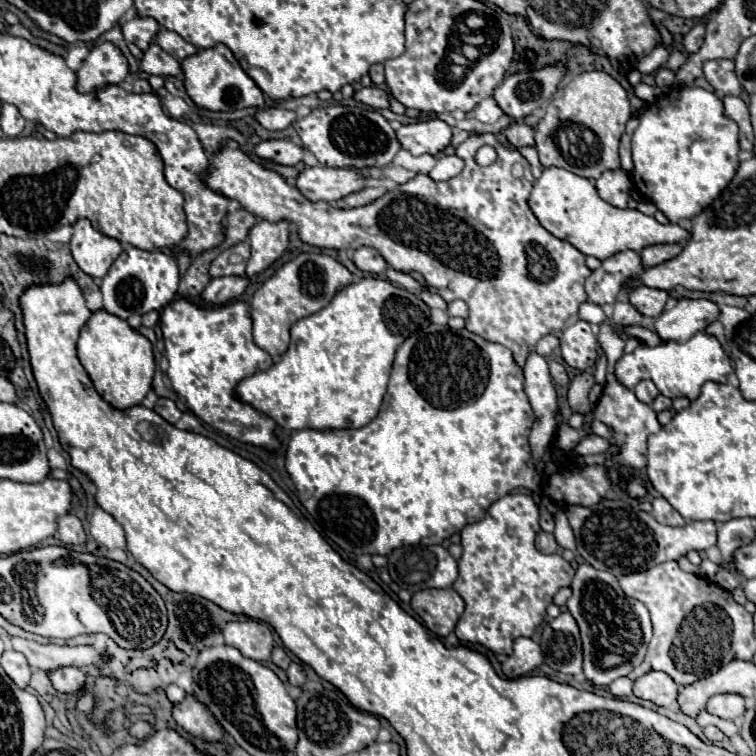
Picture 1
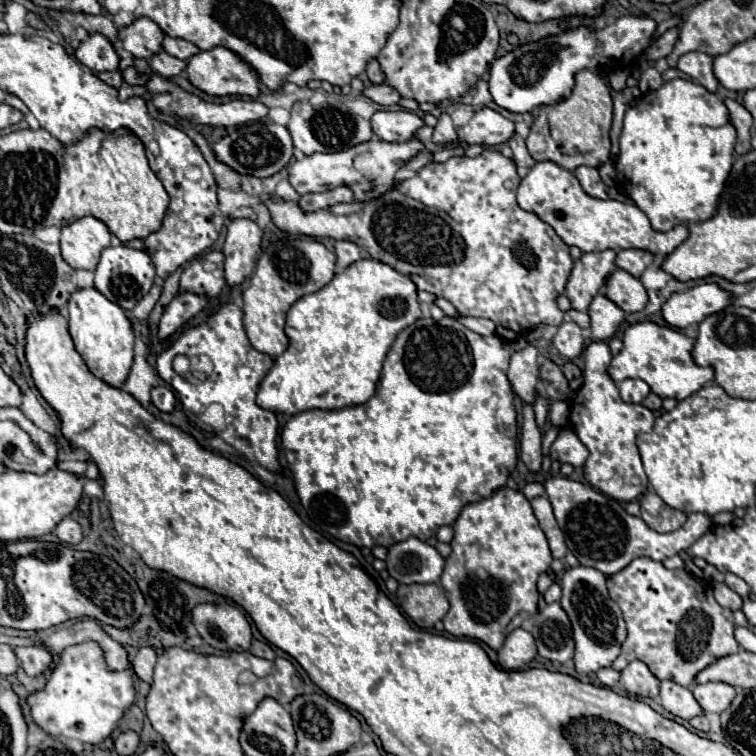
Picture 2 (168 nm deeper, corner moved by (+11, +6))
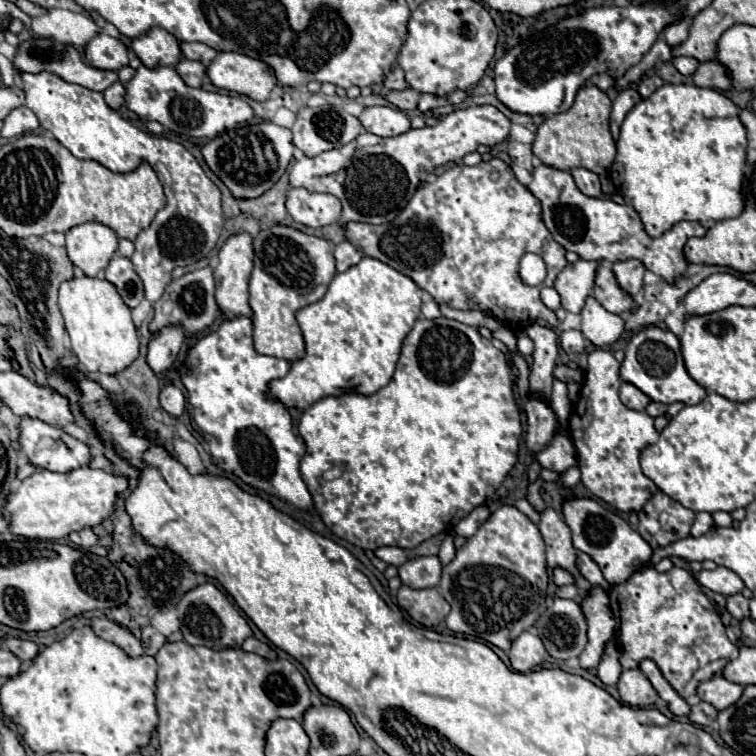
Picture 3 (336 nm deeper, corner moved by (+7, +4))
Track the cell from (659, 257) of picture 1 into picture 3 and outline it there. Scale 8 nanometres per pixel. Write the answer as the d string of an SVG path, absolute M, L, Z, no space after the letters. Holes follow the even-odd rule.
M629 259L629 261L617 261L613 267L613 275L619 283L619 287L629 293L629 295L637 295L643 287L643 273L645 267L637 261L637 259Z

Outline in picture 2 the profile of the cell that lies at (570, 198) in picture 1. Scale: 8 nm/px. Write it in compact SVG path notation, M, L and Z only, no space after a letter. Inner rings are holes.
M541 161L531 167L529 175L521 179L517 189L517 203L521 209L535 213L541 221L549 223L555 233L571 247L579 247L583 253L589 251L605 251L605 249L647 249L655 255L669 255L677 245L681 245L689 231L685 225L677 225L671 231L655 231L647 219L647 215L629 203L621 201L601 201L589 197L577 177L559 167L553 161Z

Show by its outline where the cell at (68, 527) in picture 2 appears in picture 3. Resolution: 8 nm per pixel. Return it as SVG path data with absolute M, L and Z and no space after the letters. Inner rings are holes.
M83 529L83 531L77 531L77 533L71 533L69 539L79 545L79 547L93 547L97 545L97 535L91 531L91 529Z

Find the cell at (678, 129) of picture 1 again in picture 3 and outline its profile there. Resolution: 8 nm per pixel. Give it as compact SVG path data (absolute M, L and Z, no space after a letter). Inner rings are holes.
M663 85L661 89L657 89L651 97L639 101L625 117L625 121L621 123L621 133L617 139L617 157L615 163L611 167L611 179L617 185L617 189L621 191L625 205L633 207L639 217L641 223L645 227L645 233L649 237L659 237L665 231L669 231L673 225L677 225L679 221L723 221L723 219L731 219L737 217L745 203L743 203L743 195L741 195L741 181L743 181L743 165L745 165L745 151L747 151L747 131L739 119L739 107L729 101L723 93L715 91L715 89L703 89L703 87L695 87L695 85Z

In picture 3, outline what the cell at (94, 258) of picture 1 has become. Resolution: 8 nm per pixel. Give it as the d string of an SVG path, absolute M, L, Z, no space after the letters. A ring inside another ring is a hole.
M83 223L67 233L67 255L85 275L95 277L117 251L117 235L101 223Z

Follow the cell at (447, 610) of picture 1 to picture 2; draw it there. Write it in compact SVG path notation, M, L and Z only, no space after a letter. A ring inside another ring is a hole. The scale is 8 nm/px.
M435 583L399 585L397 603L421 629L433 629L433 625L441 621L449 611L449 601L445 597L445 591Z

